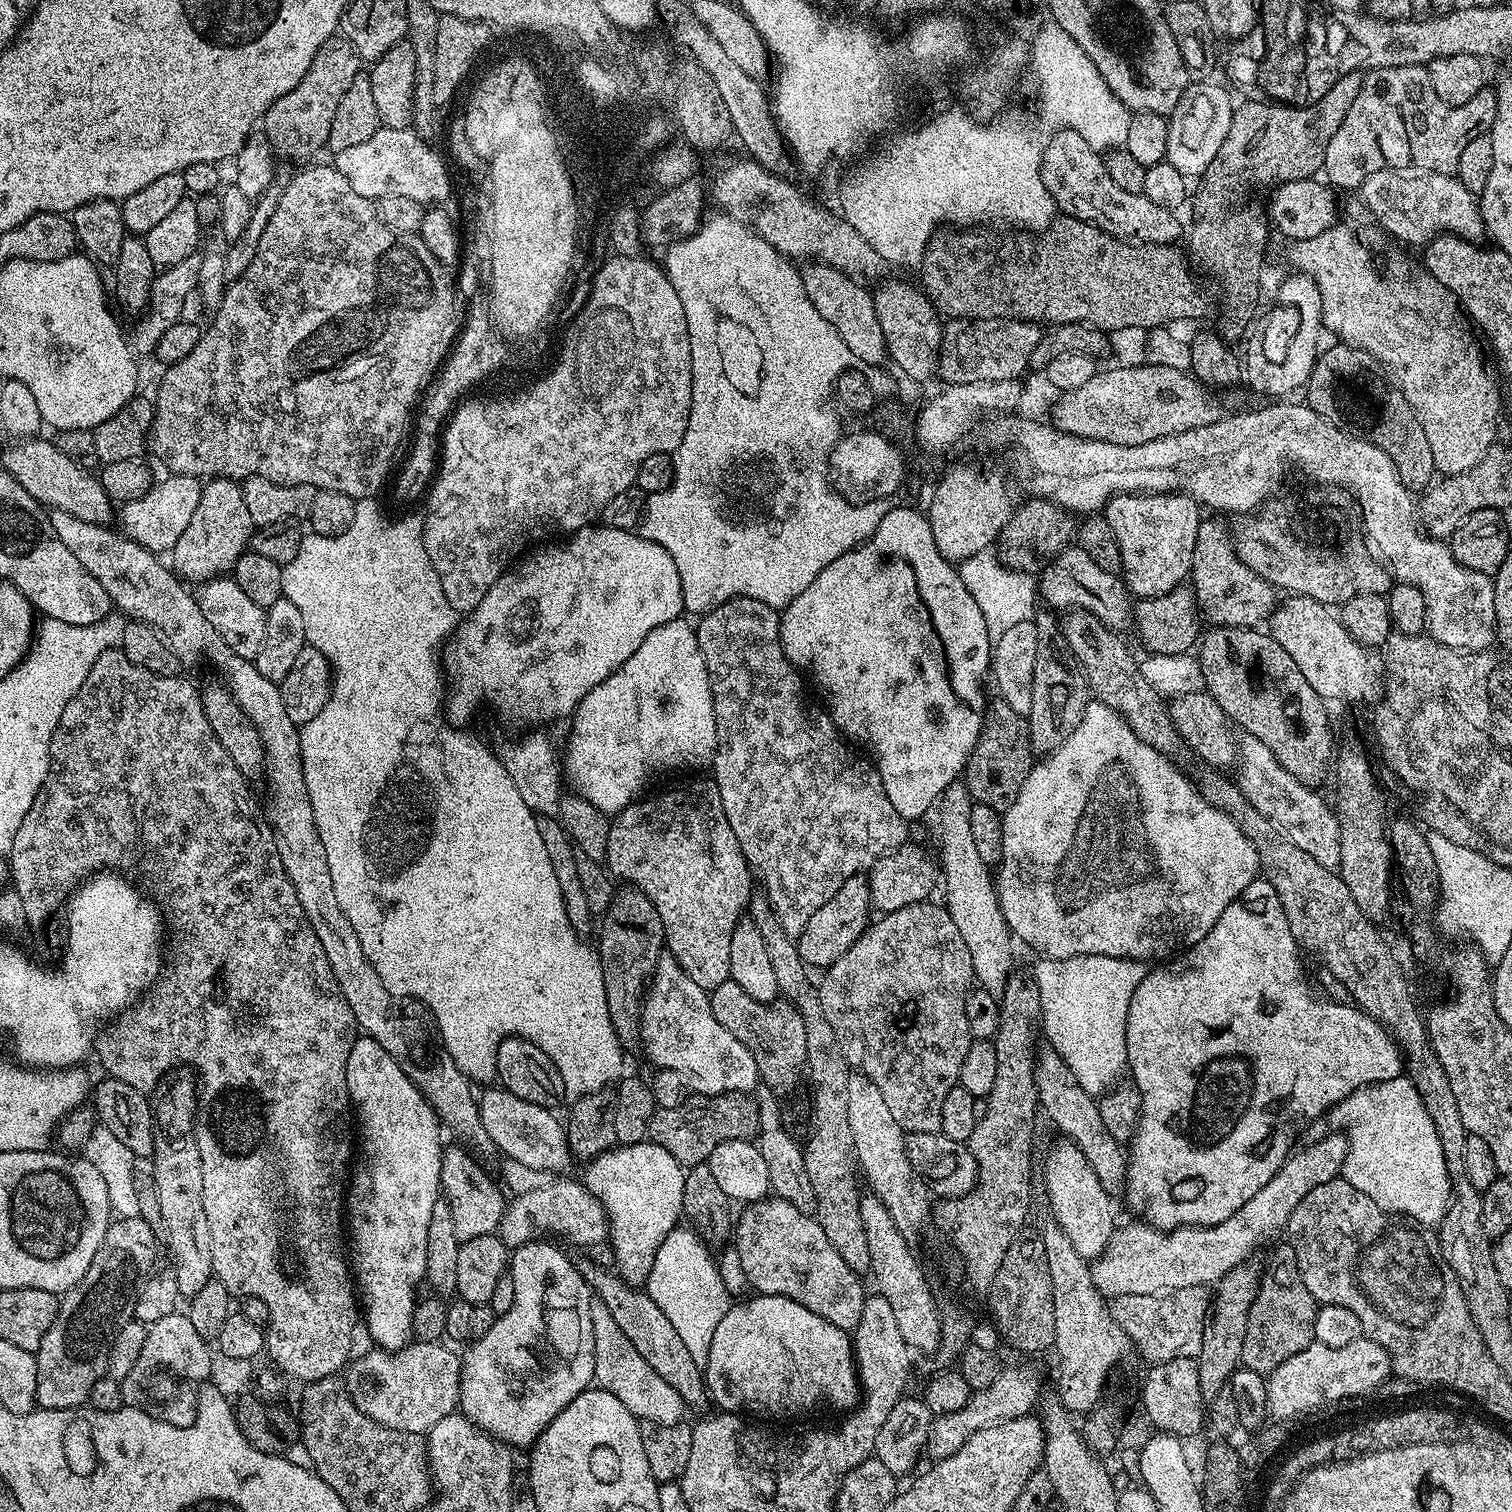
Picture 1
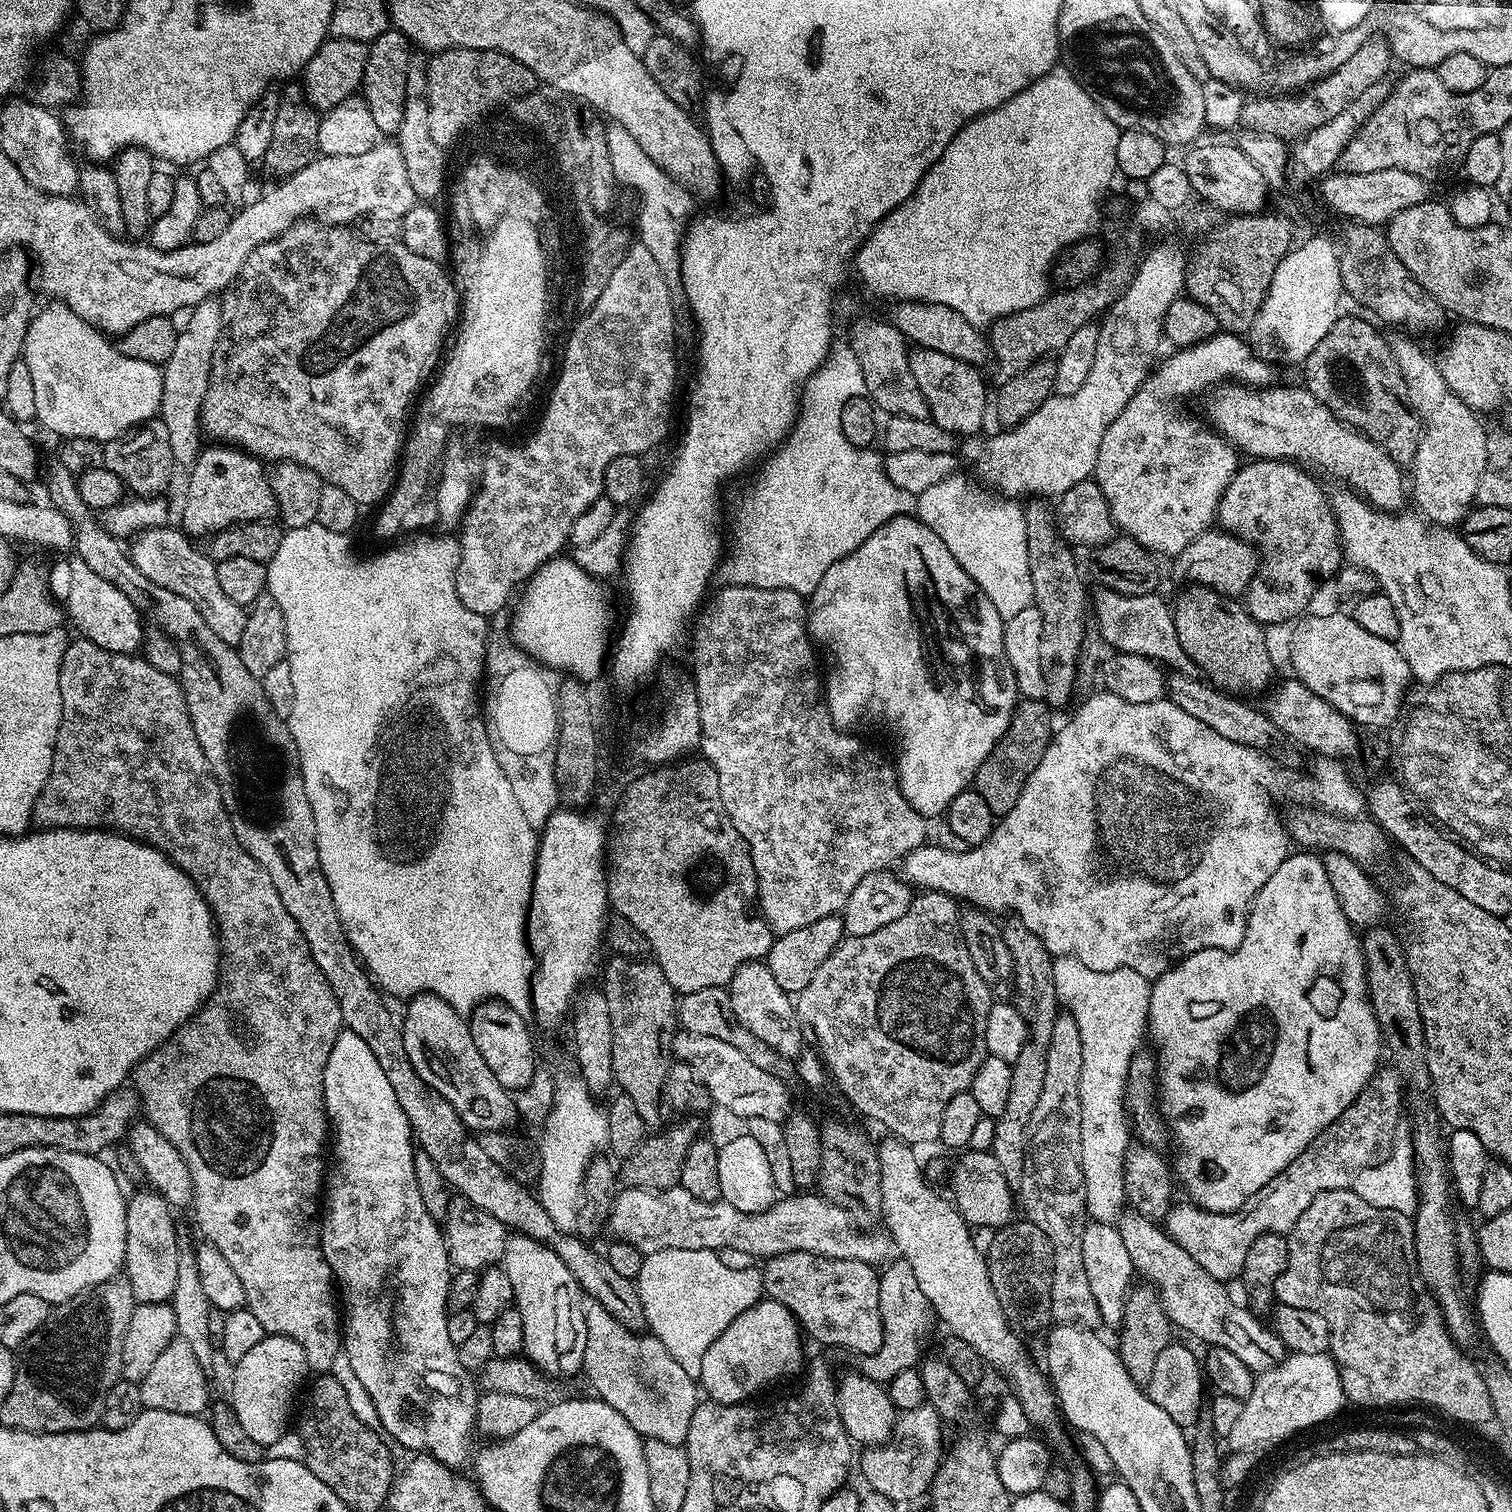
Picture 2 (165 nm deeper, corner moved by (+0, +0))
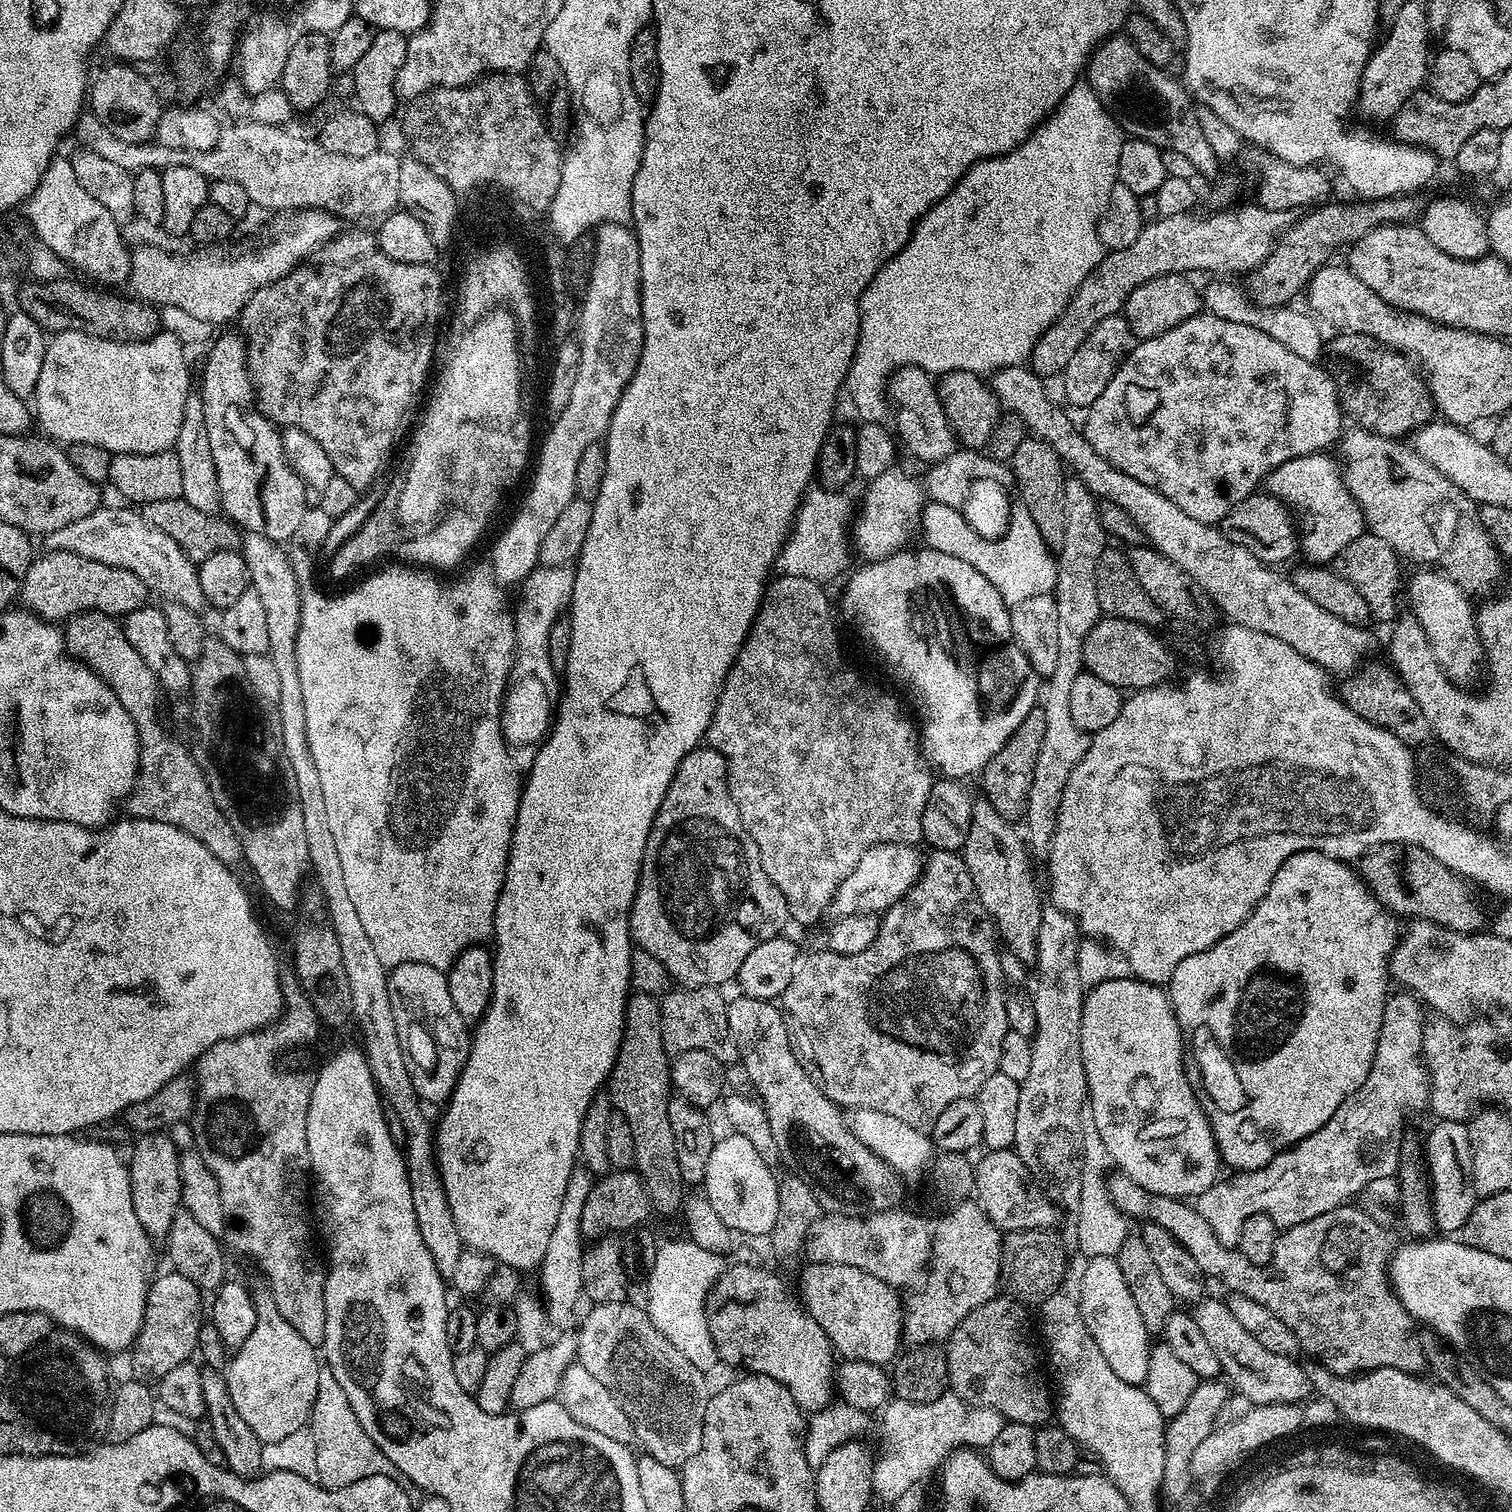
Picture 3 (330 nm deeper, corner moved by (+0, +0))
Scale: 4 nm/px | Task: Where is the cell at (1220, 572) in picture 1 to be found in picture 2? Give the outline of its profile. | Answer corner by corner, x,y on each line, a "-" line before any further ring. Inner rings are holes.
1255,458
1247,461
1249,464
1237,467
1234,478
1230,478
1230,486
1226,486
1226,494
1222,494
1222,498
1218,502
1218,510
1216,511
1215,523
1219,525
1225,532
1229,532
1232,536
1239,536
1241,540
1245,540
1247,544
1251,544
1257,549
1262,557
1262,563
1257,567
1256,577
1248,583
1248,590
1242,597
1242,603
1247,608
1248,613
1255,618
1257,624
1261,626
1269,626
1268,624
1284,624
1287,620
1295,621
1297,618
1303,617
1309,611
1308,603
1316,596
1316,591
1320,588
1320,583
1324,579
1331,577
1333,573
1341,567
1342,553
1340,550
1340,531
1336,525
1336,519
1332,513
1332,505
1329,497
1324,496
1324,492
1320,489
1319,484
1306,472
1303,467
1297,466
1295,463
1287,460
1258,460

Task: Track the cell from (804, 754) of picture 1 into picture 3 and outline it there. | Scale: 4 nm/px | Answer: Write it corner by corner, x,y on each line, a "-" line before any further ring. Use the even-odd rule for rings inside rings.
783,574
777,575
765,587
764,600
760,603
752,629
749,630
740,653
736,655
728,677
724,679
706,737
710,747
722,754
724,765
728,767
728,789
734,798
734,806
738,806
742,826
746,826
750,838
754,838
754,846
758,846
762,870
766,870
770,882
778,886
778,890
782,890
789,917
800,924
816,924
823,918
824,912
826,916
842,878
846,878
846,874
850,874
850,870
858,866
858,858
862,858
862,854
866,854
870,846
886,842
916,846
923,841
922,810
926,810
926,798
930,798
934,783
933,773
929,769
928,761
924,759
913,721
911,724
904,717
899,702
890,693
875,688
870,681
860,677
858,669
848,665
844,648
840,645
840,632
836,629
837,613
834,611
834,600
824,593
824,588
825,585
819,580

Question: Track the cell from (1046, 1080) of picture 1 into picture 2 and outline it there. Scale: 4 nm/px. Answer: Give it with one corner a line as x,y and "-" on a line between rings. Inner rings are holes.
1128,1210
1121,1215
1118,1227
1122,1234
1122,1242
1130,1254
1133,1269
1139,1275
1141,1272
1148,1279
1145,1281
1155,1288
1156,1293
1160,1295
1160,1301
1166,1310
1168,1319
1179,1331
1181,1328
1182,1331
1189,1332
1194,1339
1201,1340
1204,1346
1225,1348
1230,1350
1230,1354
1238,1354
1238,1358
1242,1358
1242,1362
1246,1362
1246,1366
1251,1369
1257,1367
1256,1356
1268,1360
1269,1365
1279,1364
1284,1359
1286,1349
1276,1331
1269,1327
1265,1321
1264,1325
1260,1321
1263,1319
1253,1312
1251,1307
1245,1306
1243,1303
1241,1303
1242,1305
1235,1304
1231,1294
1224,1289
1227,1287
1221,1281
1215,1280
1210,1274
1206,1274
1206,1270
1202,1270
1202,1266
1198,1266
1198,1262
1194,1262
1194,1258
1190,1258
1190,1254
1186,1254
1186,1250
1182,1246
1178,1246
1178,1242
1172,1240
1159,1223
1146,1219
1142,1214

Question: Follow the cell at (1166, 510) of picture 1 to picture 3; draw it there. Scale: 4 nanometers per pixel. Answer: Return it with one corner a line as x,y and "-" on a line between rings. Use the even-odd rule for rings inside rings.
1204,310
1194,318
1186,318
1182,326
1174,326
1174,330
1166,330
1166,334
1141,340
1135,346
1136,349
1133,347
1123,357
1122,363
1110,378
1106,390
1102,390
1102,394
1098,394
1098,398
1083,413
1084,437
1088,439
1090,446
1094,446
1094,450
1098,450
1098,454
1102,454
1102,458
1106,458
1106,462
1110,462
1110,466
1118,466
1122,474
1130,474
1130,478
1138,478
1138,482
1146,482
1146,486
1170,498
1170,502
1186,510
1190,518
1198,518
1198,522
1219,525
1220,520
1226,518
1226,514
1230,514
1233,506
1245,500
1247,496
1253,495
1259,489
1256,487
1259,484
1261,487
1267,481
1269,472
1282,466
1282,462
1290,458
1309,456
1312,452
1331,449
1331,444
1333,447
1342,435
1342,427
1340,428
1342,409
1340,400
1336,397
1335,379
1319,363
1298,358
1294,350
1286,350
1282,342
1270,338
1270,334
1254,326
1246,326
1242,322
1226,322
1224,318
1218,318

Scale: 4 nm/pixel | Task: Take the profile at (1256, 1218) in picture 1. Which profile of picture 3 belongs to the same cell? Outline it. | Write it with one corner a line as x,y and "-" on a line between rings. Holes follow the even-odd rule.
1396,990
1389,995
1382,1014
1382,1030
1378,1034
1378,1046
1374,1054
1374,1062
1370,1066
1370,1074
1366,1074
1366,1082
1334,1110
1330,1122
1314,1134
1302,1138
1298,1143
1284,1152
1279,1152
1266,1166
1249,1172
1236,1172
1229,1180
1217,1179
1204,1193
1195,1197
1194,1206
1210,1230
1222,1242
1222,1246
1231,1248
1239,1245
1242,1238
1242,1226
1250,1214
1266,1212
1274,1218
1277,1228
1293,1228
1302,1222
1310,1222
1310,1218
1318,1218
1318,1214
1326,1214
1347,1205
1351,1196
1363,1193
1368,1184
1375,1179
1395,1177
1400,1170
1400,1149
1404,1147
1404,1115
1408,1108
1425,1107
1428,1104
1428,1068
1424,1064
1424,1025
1426,1008
1413,993
1407,990

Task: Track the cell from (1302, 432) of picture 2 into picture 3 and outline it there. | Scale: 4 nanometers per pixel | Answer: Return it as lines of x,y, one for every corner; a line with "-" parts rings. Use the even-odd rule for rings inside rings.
1352,426
1341,435
1339,447
1344,481
1360,503
1371,535
1382,538
1405,561
1413,560
1416,566
1435,566
1469,597
1476,598
1479,592
1488,592
1499,582
1506,564
1482,526
1477,503
1430,466
1411,443

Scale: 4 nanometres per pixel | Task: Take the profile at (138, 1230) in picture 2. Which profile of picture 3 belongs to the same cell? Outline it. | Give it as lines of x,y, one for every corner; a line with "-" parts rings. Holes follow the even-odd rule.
163,1131
145,1132
135,1137
136,1145
132,1148
132,1157
127,1157
128,1177
130,1178
130,1198
142,1230
153,1241
164,1242
170,1224
176,1212
181,1208
180,1202
180,1153
174,1141

